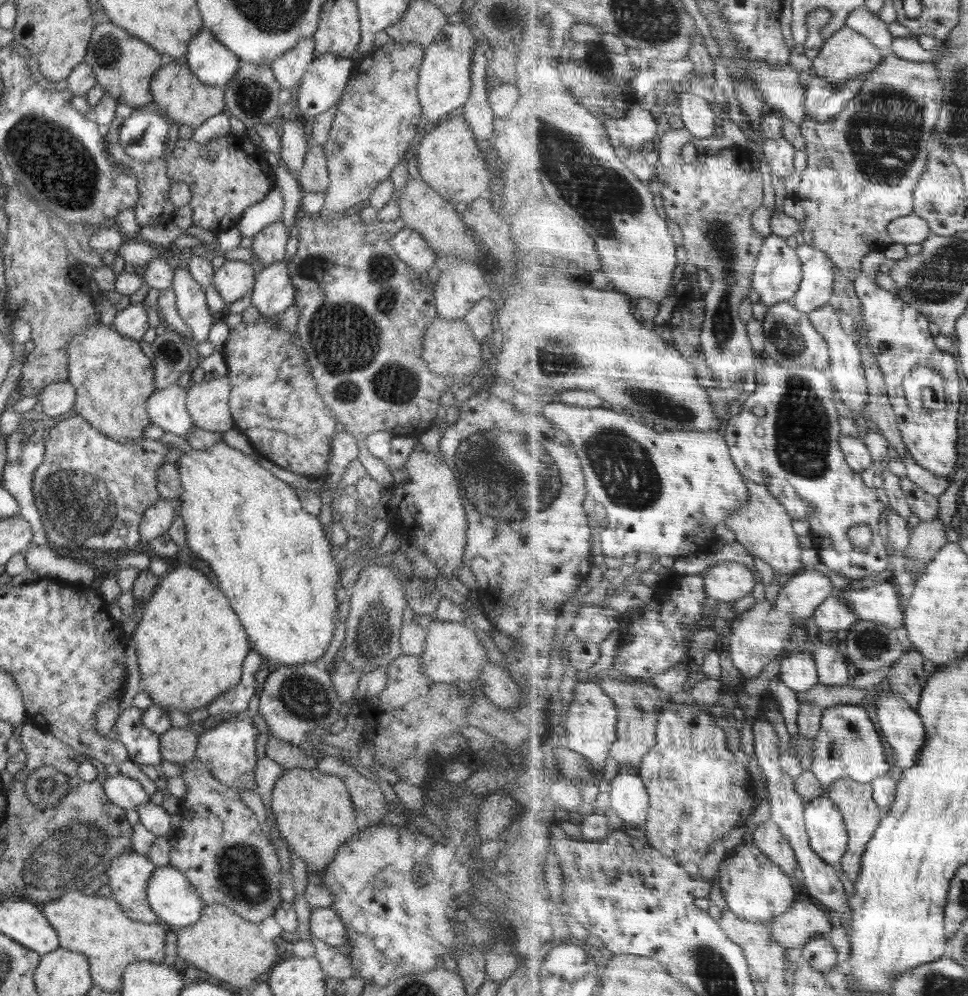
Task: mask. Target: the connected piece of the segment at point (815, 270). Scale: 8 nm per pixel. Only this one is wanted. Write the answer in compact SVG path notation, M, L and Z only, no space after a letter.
M805 243L796 250L804 263L805 279L792 301L798 310L814 312L838 299L835 294L836 264L824 250L815 245Z

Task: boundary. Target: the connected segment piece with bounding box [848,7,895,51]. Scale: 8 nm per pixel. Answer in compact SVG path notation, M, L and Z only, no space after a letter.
M867 7L854 11L849 17L848 26L868 36L873 44L880 46L883 50L889 51L895 42L888 22L884 22L879 13L872 12Z

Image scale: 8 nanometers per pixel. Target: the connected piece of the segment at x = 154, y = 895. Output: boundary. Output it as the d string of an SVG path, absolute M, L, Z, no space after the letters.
M171 865L155 867L146 894L150 909L168 929L197 924L205 905L195 886Z

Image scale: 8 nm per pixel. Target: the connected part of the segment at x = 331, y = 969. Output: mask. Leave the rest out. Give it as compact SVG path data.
M310 934L310 943L316 947L316 960L320 963L321 970L326 977L344 979L357 974L352 964L350 955L342 954L337 947L320 941L316 936Z

